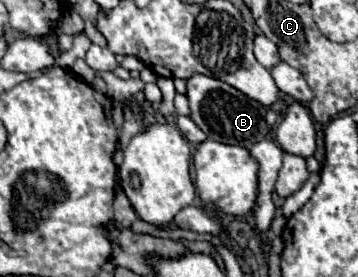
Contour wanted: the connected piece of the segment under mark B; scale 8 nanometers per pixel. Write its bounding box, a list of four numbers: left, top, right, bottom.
[186,74,270,150]

